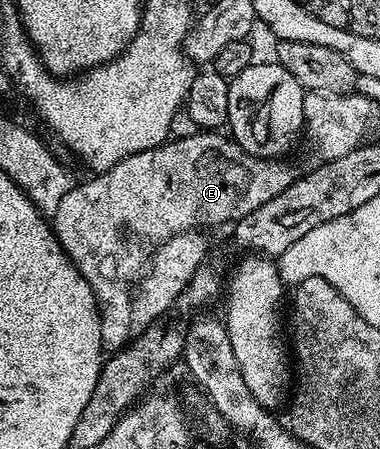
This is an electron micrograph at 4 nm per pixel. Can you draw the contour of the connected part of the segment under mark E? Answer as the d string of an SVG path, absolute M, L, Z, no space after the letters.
M221 131L192 132L187 134L186 137L179 138L178 141L176 139L170 139L164 145L160 145L154 149L139 151L135 155L124 157L119 163L115 163L115 167L111 167L107 171L96 175L89 175L86 181L78 180L73 188L67 191L67 195L63 195L63 200L59 203L59 208L51 215L54 235L59 239L63 251L69 256L71 263L79 271L79 275L83 275L83 279L87 279L87 283L91 287L91 291L97 300L97 309L101 313L101 348L106 354L114 354L124 348L135 333L133 327L133 294L131 292L131 281L129 285L124 271L121 270L121 261L117 258L117 253L131 252L133 245L139 244L140 241L160 243L167 237L174 237L177 233L188 233L205 227L201 225L217 225L220 221L236 223L239 219L251 215L255 211L255 207L263 207L263 203L267 203L267 199L275 199L275 195L279 195L279 191L287 191L287 187L291 187L291 183L295 179L295 172L293 173L292 167L288 165L288 160L253 157L247 151L243 151L243 147L239 147L232 136L226 135Z

